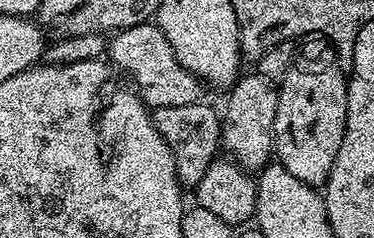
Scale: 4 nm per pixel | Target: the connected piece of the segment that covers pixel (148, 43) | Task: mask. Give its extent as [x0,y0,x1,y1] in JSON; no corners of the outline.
[107,23,203,110]

